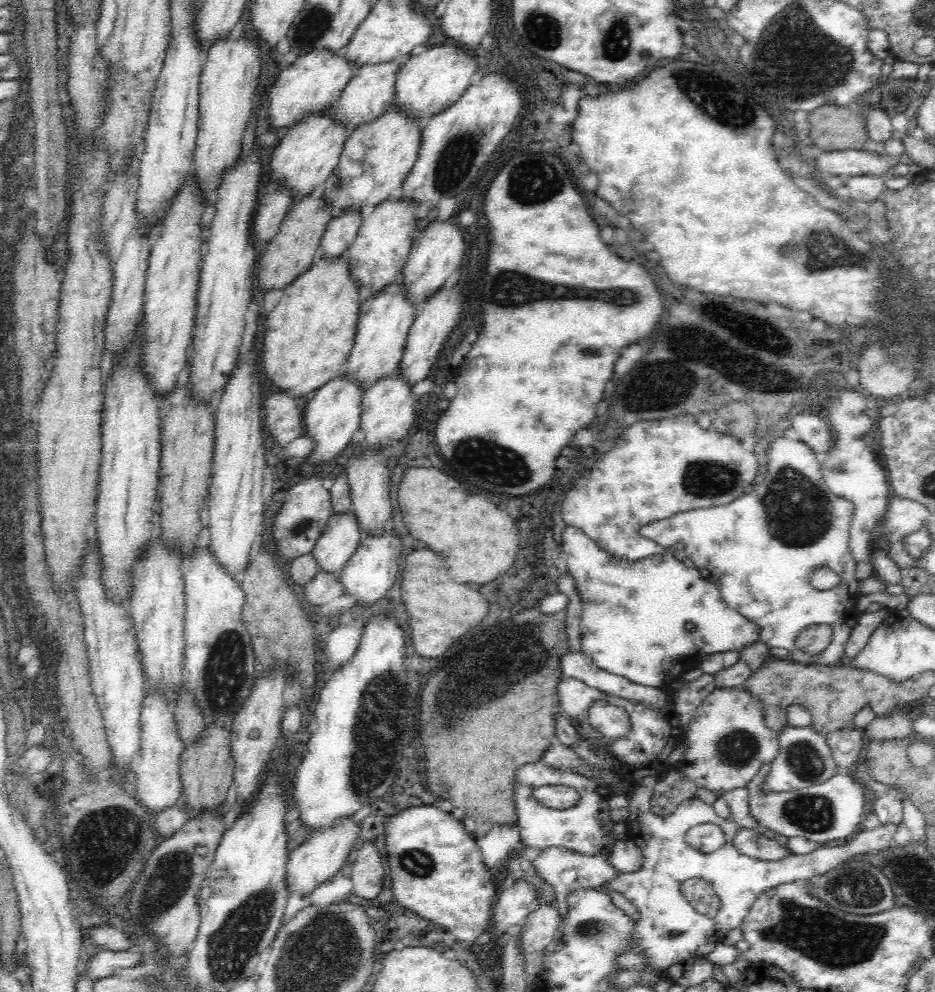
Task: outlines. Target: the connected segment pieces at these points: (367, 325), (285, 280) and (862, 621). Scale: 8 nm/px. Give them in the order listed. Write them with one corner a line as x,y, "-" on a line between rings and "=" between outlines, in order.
401,272
396,282
382,288
372,298
364,300
358,313
354,344
339,378
350,380
364,392
384,378
397,376
397,368
404,350
406,337
415,317
412,305
401,287
=
321,189
310,196
302,198
295,208
288,213
276,236
268,242
267,250
258,260
258,273
254,277
258,280
255,291
268,294
272,290
288,288
296,278
300,278
306,270
310,270
317,259
319,242
325,228
334,217
330,207
321,199
=
882,607
879,611
874,613
861,613
856,626
854,626
854,630
852,630
852,636
850,636
848,644
846,644
846,650
844,650
845,656
851,660
854,659
866,646
869,637
876,628
878,628
890,614
891,610
886,607

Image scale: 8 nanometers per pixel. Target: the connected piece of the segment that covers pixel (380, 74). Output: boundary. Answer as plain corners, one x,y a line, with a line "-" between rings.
394,62
374,64
356,70
352,78
350,78
333,110
333,112
335,112
333,119
339,122
339,125
346,131
348,136
352,134
358,126
376,122
378,118
382,118
382,116
386,114
388,108
392,108
396,69
397,66

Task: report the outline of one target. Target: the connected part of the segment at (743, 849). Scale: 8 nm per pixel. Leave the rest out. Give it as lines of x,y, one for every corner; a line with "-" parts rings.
740,827
732,838
732,842
740,854
762,859
768,863
788,856
785,848
779,846
775,840
760,835
754,829

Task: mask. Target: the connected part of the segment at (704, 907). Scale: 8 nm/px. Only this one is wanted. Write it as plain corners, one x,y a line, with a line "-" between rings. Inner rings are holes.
701,879
686,880
681,886
681,893
696,911
710,918
722,909
718,894

